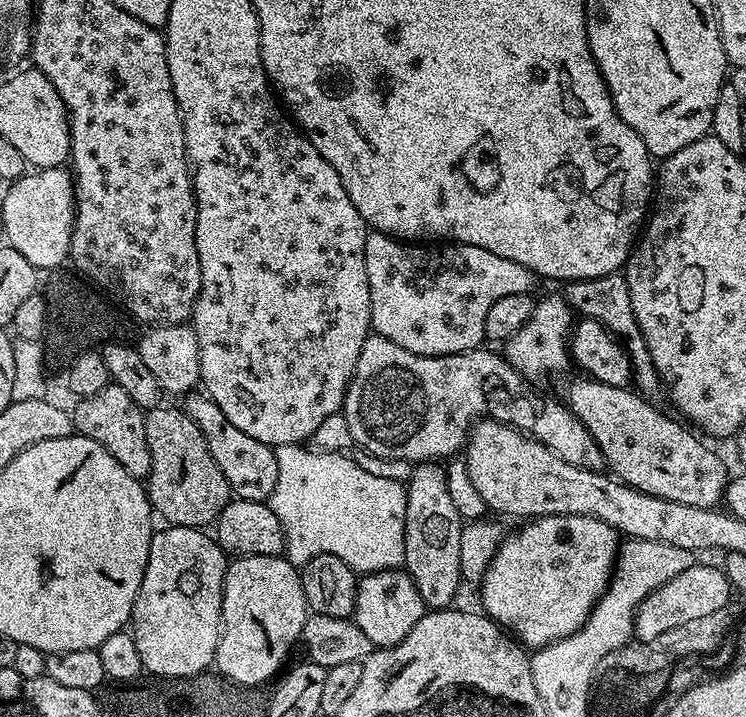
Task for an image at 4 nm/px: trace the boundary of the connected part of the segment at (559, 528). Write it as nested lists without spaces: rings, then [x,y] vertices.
[[[538,516],[521,524],[524,525],[513,536],[505,535],[501,539],[500,546],[496,549],[496,555],[493,556],[488,568],[484,571],[484,579],[479,581],[478,588],[480,588],[480,600],[484,603],[483,611],[491,616],[497,624],[507,629],[519,643],[524,645],[525,649],[539,650],[545,648],[548,644],[558,642],[562,638],[573,636],[588,620],[588,616],[592,613],[592,607],[596,605],[596,601],[603,595],[610,579],[609,569],[614,564],[614,544],[613,548],[611,544],[614,530],[606,522],[595,520],[589,516]]]

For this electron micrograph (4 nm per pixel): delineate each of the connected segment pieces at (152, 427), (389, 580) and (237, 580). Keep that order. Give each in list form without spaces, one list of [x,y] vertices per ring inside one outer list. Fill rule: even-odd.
[[[180,406],[147,409],[144,413],[144,421],[146,422],[146,442],[150,442],[150,474],[146,478],[146,491],[153,513],[159,519],[161,516],[164,522],[177,528],[204,530],[215,525],[222,510],[228,505],[228,501],[233,499],[232,487],[226,482],[218,462],[214,462],[206,446],[206,438],[202,438],[202,430]]]
[[[387,568],[381,572],[370,572],[359,577],[356,586],[356,625],[370,638],[376,648],[393,648],[417,622],[424,617],[425,606],[414,582],[407,571],[400,568]]]
[[[283,555],[278,556],[241,556],[233,559],[224,575],[224,597],[222,598],[222,627],[216,651],[214,668],[224,679],[237,686],[260,686],[272,675],[281,671],[280,663],[288,656],[292,643],[304,635],[310,609],[300,581],[300,572]]]

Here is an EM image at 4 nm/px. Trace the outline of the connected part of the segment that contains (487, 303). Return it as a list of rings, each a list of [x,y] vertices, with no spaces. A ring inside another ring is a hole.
[[[369,231],[364,247],[366,278],[370,282],[370,306],[372,307],[371,331],[375,335],[410,350],[410,354],[423,356],[449,356],[459,352],[471,352],[485,343],[484,323],[486,314],[498,298],[506,294],[522,294],[531,289],[534,277],[526,266],[490,254],[482,246],[440,242],[435,246],[425,246],[420,242],[405,242],[387,236],[384,232]]]

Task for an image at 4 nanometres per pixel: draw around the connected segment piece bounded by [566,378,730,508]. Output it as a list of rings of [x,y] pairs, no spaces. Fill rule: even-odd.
[[[591,378],[579,379],[569,386],[566,403],[569,410],[577,416],[582,426],[594,438],[594,442],[598,442],[607,471],[611,475],[640,492],[666,498],[670,502],[682,502],[686,506],[716,508],[723,501],[730,472],[724,469],[723,458],[714,449],[707,448],[691,427],[685,426],[679,419],[671,420],[648,401],[651,399],[645,398],[631,387],[606,386]]]

